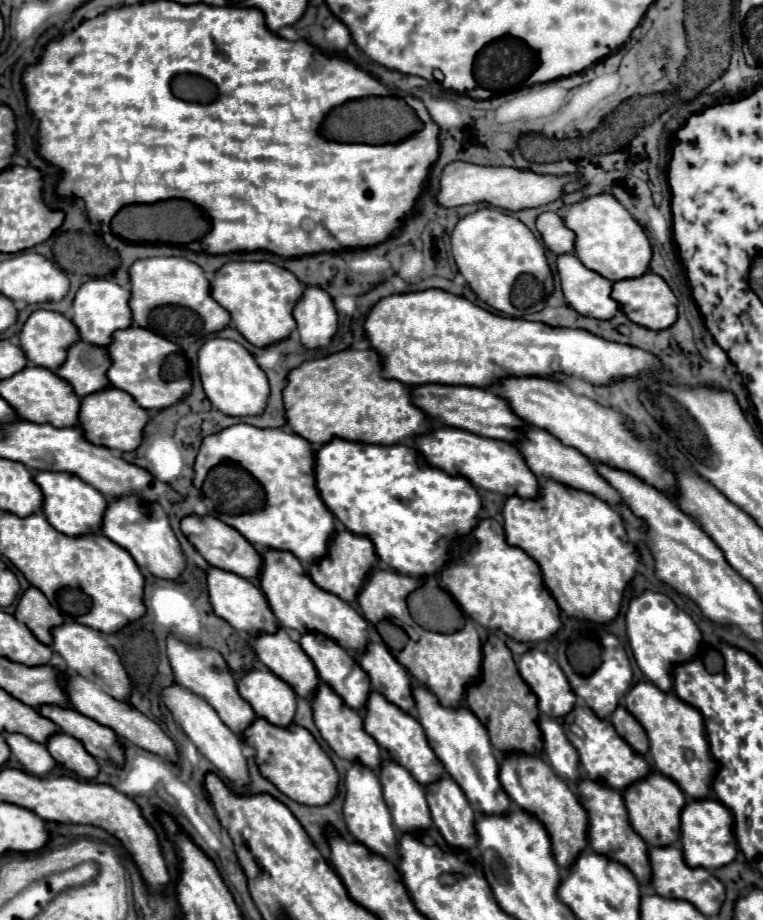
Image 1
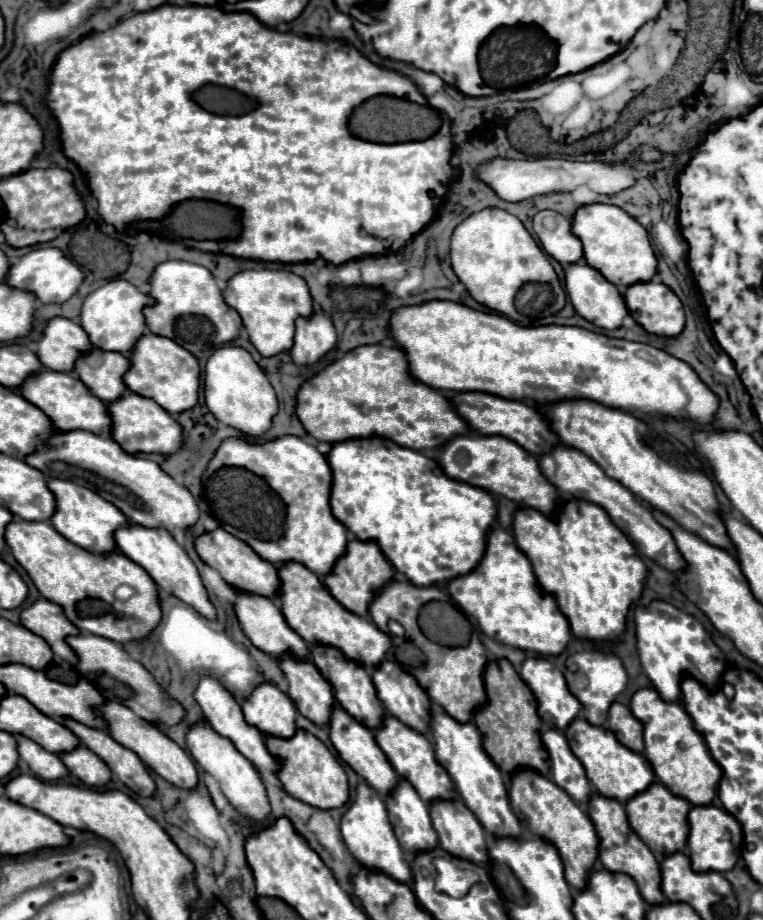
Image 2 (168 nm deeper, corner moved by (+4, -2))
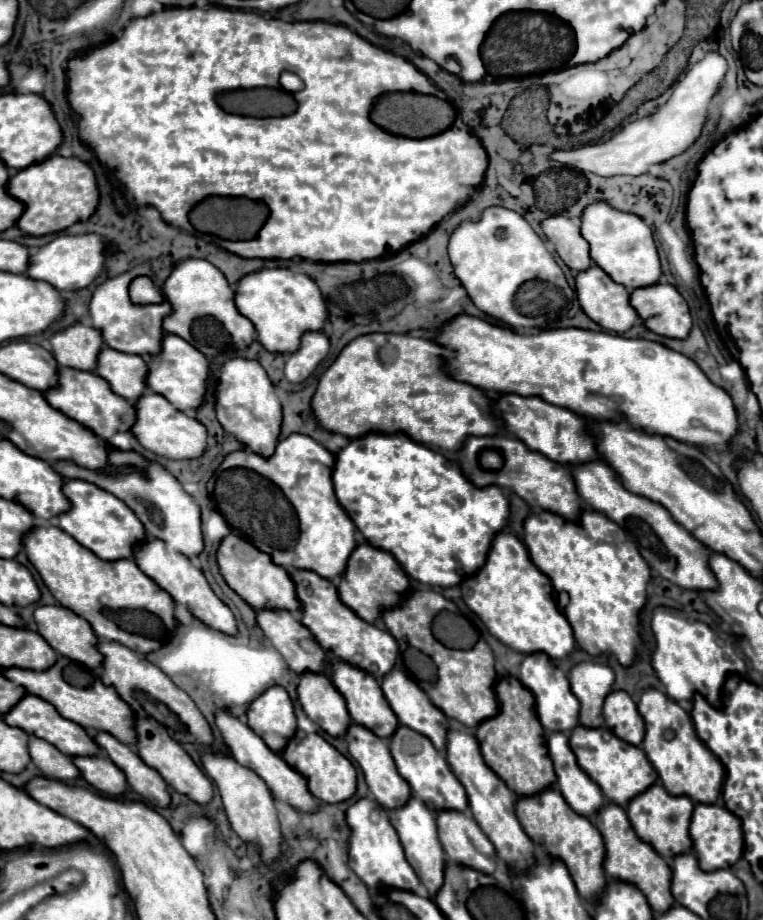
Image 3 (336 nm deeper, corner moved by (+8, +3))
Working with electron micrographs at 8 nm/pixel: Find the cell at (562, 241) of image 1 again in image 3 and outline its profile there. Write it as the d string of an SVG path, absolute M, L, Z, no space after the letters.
M548 216L542 220L542 230L572 272L586 270L592 264L588 256L588 242L580 234L578 220L566 216Z

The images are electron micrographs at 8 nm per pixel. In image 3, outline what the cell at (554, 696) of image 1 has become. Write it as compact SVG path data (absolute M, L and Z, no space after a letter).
M544 652L528 654L520 666L520 682L534 694L536 714L546 732L570 732L578 724L580 702L570 690L566 674Z

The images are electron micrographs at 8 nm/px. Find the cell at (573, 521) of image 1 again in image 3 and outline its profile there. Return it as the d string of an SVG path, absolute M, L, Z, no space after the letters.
M584 510L578 522L568 522L552 512L530 514L524 520L524 544L530 552L530 560L540 572L544 572L558 594L568 594L564 616L568 618L576 642L592 656L614 654L622 666L630 666L634 660L634 648L640 642L638 614L646 604L646 584L650 580L650 566L640 556L638 548L628 540L626 532L602 512Z

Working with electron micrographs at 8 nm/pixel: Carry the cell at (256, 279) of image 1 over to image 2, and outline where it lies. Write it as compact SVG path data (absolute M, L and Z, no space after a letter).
M242 271L228 281L224 299L232 309L240 313L250 341L262 357L272 357L282 351L290 351L294 337L294 321L298 317L310 317L314 313L312 295L308 291L306 281L290 271Z

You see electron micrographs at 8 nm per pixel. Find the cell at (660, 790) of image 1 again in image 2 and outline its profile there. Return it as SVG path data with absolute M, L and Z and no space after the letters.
M658 781L652 783L644 793L638 793L636 797L632 797L624 807L628 813L630 827L640 835L640 839L650 847L652 853L660 853L660 855L656 855L658 859L664 859L686 847L688 811L692 805L688 801L684 801L682 797L668 793L668 789L662 783L658 783Z

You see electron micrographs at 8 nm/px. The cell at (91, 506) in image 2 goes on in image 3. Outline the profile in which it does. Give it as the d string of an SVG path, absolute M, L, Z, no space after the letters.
M66 480L62 492L70 500L70 510L58 516L60 528L70 534L76 542L84 548L92 550L102 560L118 560L118 558L132 558L132 546L146 538L142 522L134 516L134 512L120 502L110 492L84 482L84 480Z

